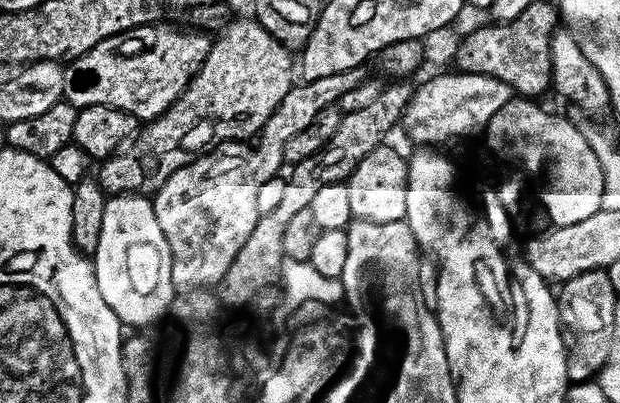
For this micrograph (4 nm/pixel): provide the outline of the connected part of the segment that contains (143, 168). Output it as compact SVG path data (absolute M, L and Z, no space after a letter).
M252 16L231 21L220 30L221 38L210 44L207 59L177 102L148 122L126 153L118 152L100 162L99 180L106 194L156 194L179 167L191 164L196 157L230 141L260 134L283 95L295 84L295 57Z

